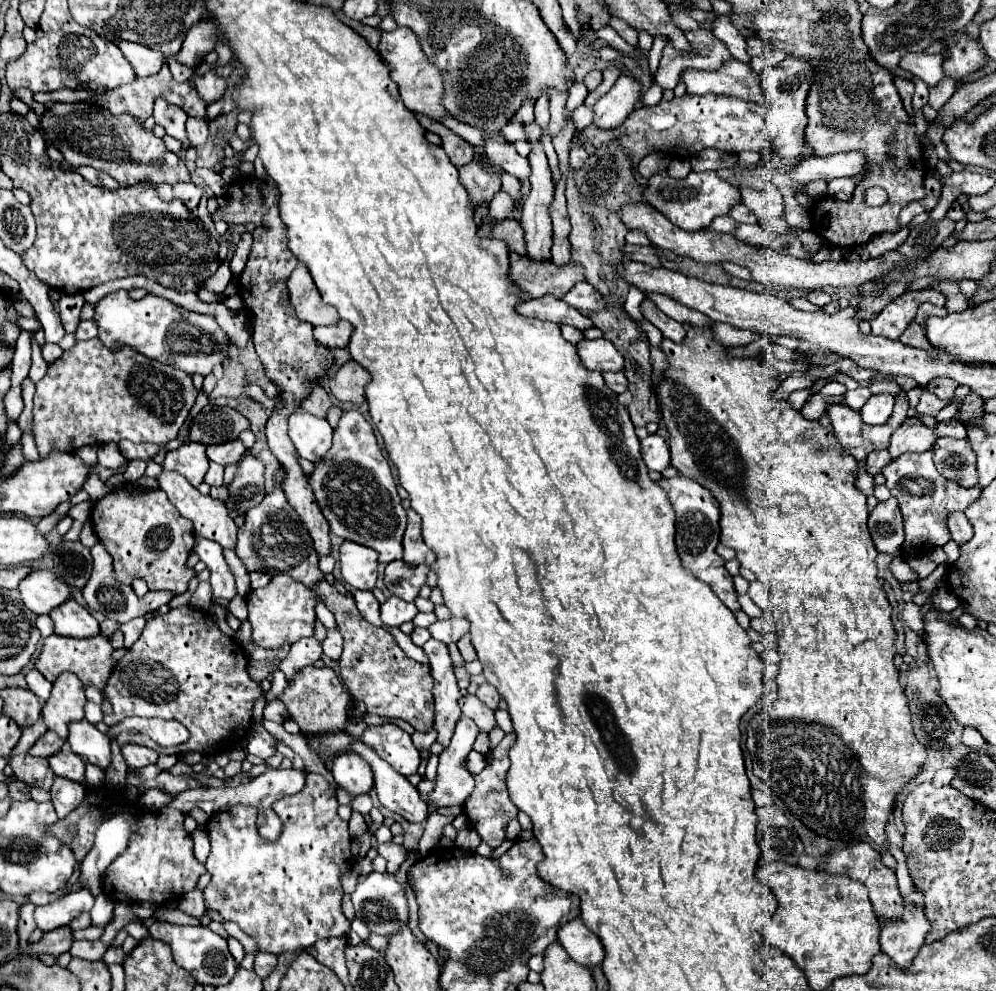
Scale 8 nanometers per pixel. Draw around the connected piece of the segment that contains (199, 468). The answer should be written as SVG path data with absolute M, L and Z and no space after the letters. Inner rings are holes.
M186 441L176 451L168 451L166 459L162 463L164 469L178 471L184 475L194 487L198 487L208 471L208 457L206 457L206 445Z

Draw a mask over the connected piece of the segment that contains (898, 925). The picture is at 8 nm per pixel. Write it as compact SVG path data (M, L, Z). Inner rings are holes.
M914 889L904 897L904 915L898 921L880 923L880 947L898 967L910 967L916 951L922 947L930 923L924 917L924 895Z

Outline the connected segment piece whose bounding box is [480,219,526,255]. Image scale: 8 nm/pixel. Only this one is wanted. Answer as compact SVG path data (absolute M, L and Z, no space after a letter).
M504 219L504 221L500 221L500 223L492 225L492 227L484 225L484 227L480 227L480 235L482 235L482 231L486 235L490 235L492 239L504 241L510 253L512 251L518 253L518 255L526 253L524 251L524 231L522 231L522 227L520 227L520 223L516 219Z

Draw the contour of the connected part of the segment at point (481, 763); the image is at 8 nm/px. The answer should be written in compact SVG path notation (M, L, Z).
M472 750L468 755L468 771L476 775L482 771L486 767L485 756L478 753L475 750Z

